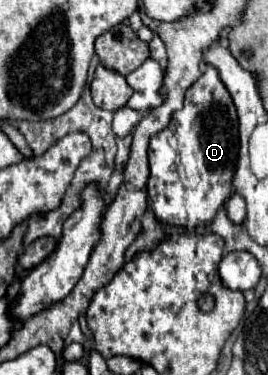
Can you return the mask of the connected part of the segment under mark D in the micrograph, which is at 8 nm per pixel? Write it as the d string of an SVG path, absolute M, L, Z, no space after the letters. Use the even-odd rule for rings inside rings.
M205 65L199 81L195 81L193 87L189 87L189 91L185 93L185 107L175 115L171 117L168 127L173 133L169 138L175 136L177 141L177 144L169 143L173 149L177 149L177 161L171 167L171 173L151 173L149 161L147 193L153 199L153 213L159 223L193 229L197 225L209 223L209 219L213 219L219 207L229 199L233 191L233 167L239 151L236 108L213 65ZM179 113L187 115L183 117L187 121L179 125L177 117L175 125L175 115Z

